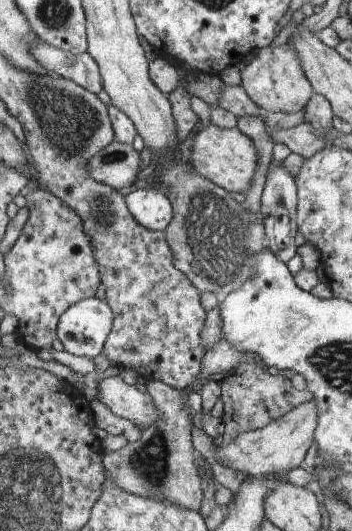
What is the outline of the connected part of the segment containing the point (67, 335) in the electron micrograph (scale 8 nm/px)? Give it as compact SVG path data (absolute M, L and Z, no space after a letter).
M97 297L75 303L58 323L57 335L68 353L95 359L113 330L114 312Z

